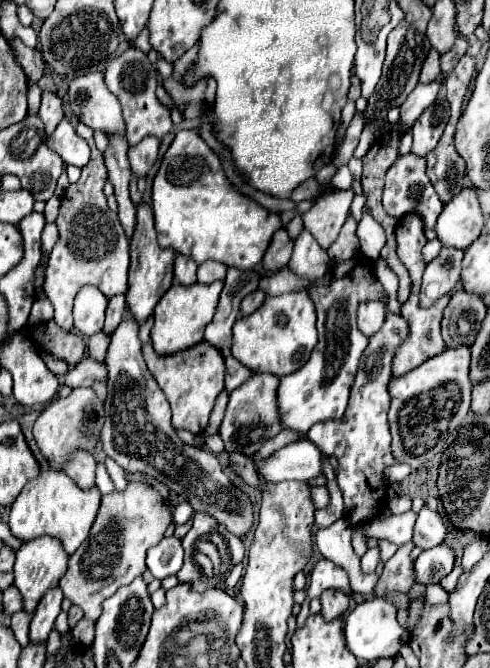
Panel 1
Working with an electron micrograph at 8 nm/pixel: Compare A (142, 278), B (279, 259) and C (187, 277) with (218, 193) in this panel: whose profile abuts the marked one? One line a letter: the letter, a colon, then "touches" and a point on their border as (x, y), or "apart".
A: touches (156, 233)
B: touches (269, 244)
C: touches (188, 256)

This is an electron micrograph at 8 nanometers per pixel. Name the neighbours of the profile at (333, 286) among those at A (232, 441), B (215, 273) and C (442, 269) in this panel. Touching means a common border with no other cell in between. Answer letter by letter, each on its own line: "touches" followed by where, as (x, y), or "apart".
A: touches (278, 404)
B: apart
C: apart

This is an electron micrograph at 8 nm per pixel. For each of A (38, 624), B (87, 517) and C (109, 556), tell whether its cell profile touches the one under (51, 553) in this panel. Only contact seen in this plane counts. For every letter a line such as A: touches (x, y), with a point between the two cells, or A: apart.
A: touches (42, 597)
B: touches (52, 536)
C: touches (65, 572)

